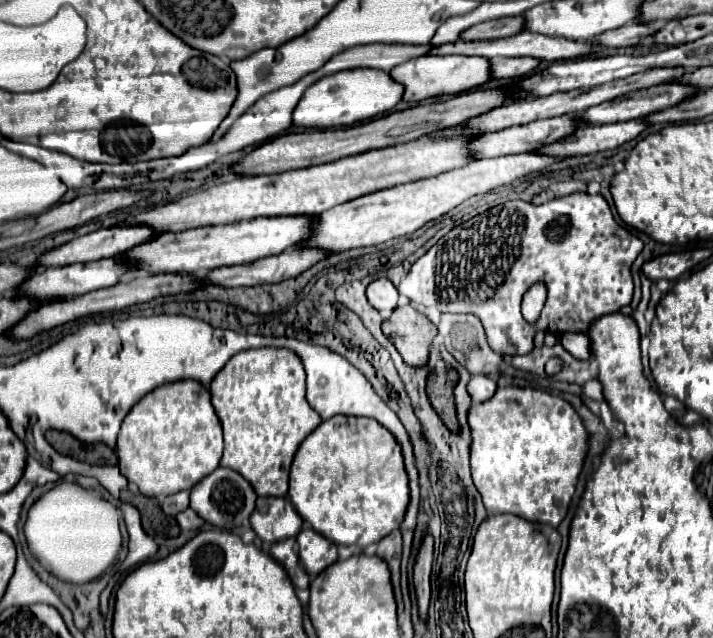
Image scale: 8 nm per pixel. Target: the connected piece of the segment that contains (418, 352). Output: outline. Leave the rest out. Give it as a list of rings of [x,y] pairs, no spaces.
[[[397,306],[383,322],[385,336],[395,344],[397,352],[409,366],[425,366],[429,344],[437,336],[437,326],[415,308]]]

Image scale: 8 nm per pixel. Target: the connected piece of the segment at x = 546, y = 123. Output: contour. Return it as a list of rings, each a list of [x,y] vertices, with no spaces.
[[[557,116],[549,120],[529,122],[517,128],[507,128],[501,132],[491,132],[469,142],[469,152],[475,160],[497,158],[507,154],[521,154],[539,148],[541,144],[551,144],[569,136],[577,128],[575,116]]]

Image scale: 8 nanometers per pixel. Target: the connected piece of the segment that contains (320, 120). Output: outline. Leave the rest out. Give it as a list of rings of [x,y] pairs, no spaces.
[[[353,68],[341,70],[331,76],[325,76],[311,84],[297,108],[293,110],[293,124],[301,128],[337,128],[351,126],[381,116],[401,102],[401,84],[389,80],[381,70],[373,68]]]

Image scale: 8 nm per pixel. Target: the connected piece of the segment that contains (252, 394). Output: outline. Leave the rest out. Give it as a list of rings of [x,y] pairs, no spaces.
[[[285,348],[243,350],[217,372],[209,392],[225,438],[221,466],[245,476],[257,496],[285,496],[293,456],[305,436],[321,424],[305,400],[305,370],[299,356]]]

